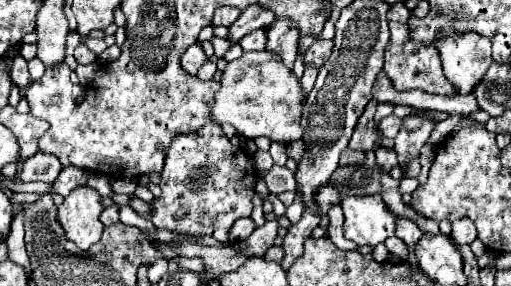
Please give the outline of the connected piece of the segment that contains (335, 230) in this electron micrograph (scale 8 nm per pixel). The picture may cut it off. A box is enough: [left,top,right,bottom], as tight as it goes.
[327,205,359,251]

